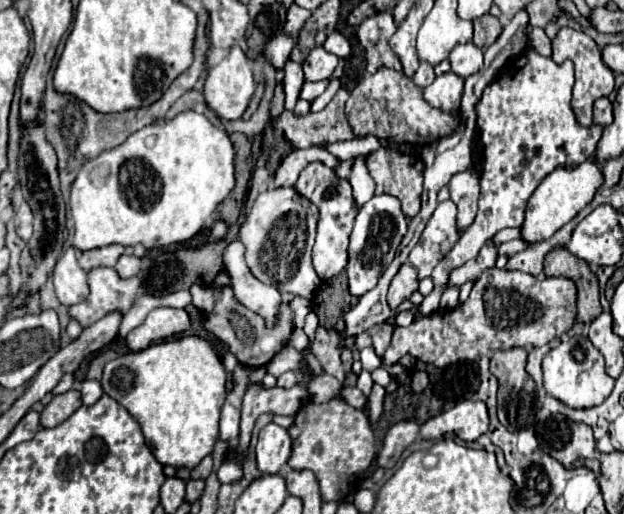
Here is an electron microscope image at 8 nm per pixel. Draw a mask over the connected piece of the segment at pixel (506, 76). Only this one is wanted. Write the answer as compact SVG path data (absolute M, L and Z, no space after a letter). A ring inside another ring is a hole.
M528 48L518 60L510 62L490 86L486 86L484 96L478 102L476 122L484 144L478 214L472 226L434 268L434 290L420 304L422 316L432 314L440 306L450 272L474 258L482 248L482 242L490 240L502 228L522 226L526 202L546 174L558 166L576 166L596 154L596 144L604 128L598 124L592 124L590 128L578 124L571 107L573 85L573 62L558 66L552 58L544 58Z

